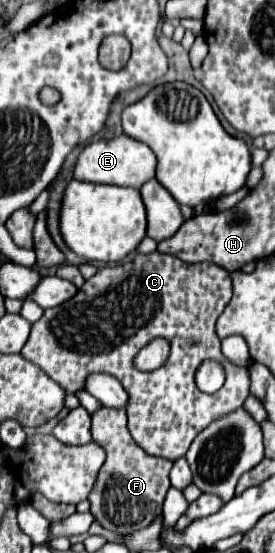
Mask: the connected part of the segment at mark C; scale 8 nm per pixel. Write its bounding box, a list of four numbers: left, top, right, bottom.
[21,253,249,461]

